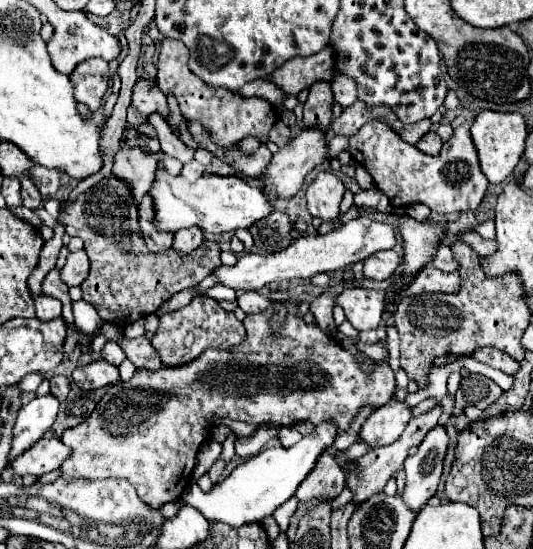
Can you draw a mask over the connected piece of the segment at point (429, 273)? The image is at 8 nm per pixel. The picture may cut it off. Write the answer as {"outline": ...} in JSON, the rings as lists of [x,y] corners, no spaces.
{"outline":[[[427,265],[423,273],[411,283],[411,289],[403,289],[403,295],[419,295],[419,293],[457,293],[461,289],[459,273],[445,273]]]}

